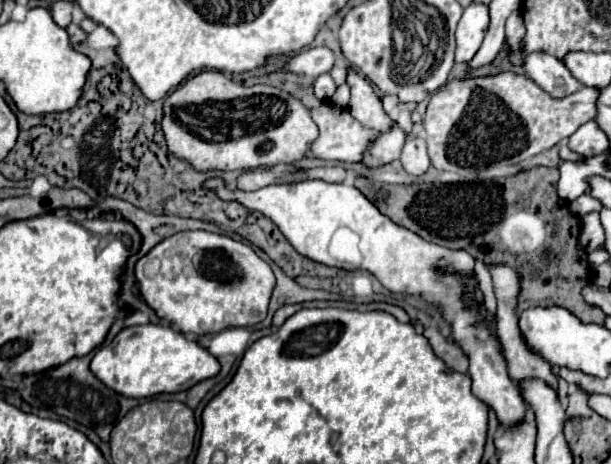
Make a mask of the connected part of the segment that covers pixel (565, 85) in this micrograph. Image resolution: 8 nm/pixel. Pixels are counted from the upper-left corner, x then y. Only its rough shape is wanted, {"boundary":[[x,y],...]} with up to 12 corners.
{"boundary":[[548,53],[528,55],[524,69],[548,95],[562,99],[582,87]]}

